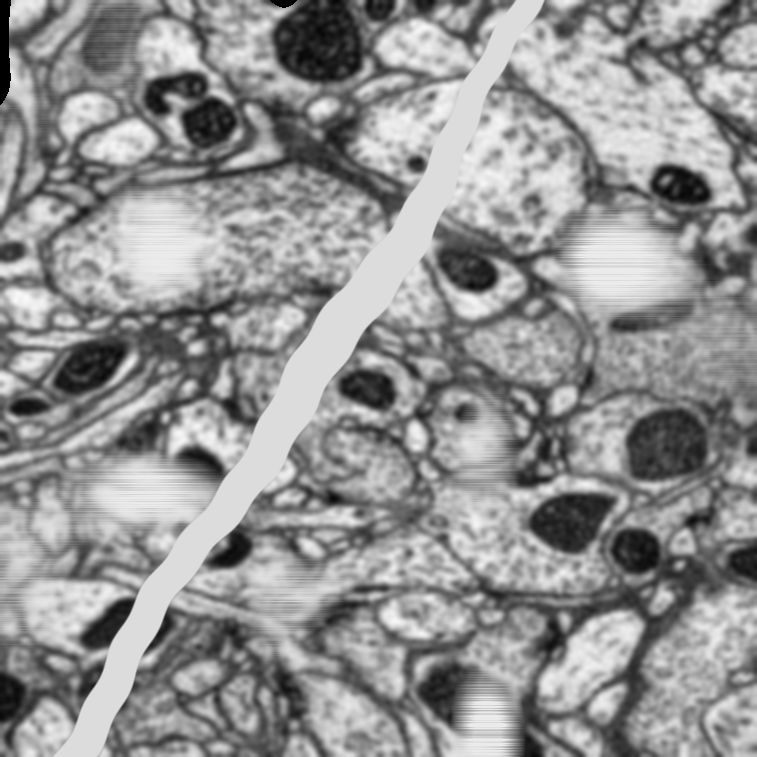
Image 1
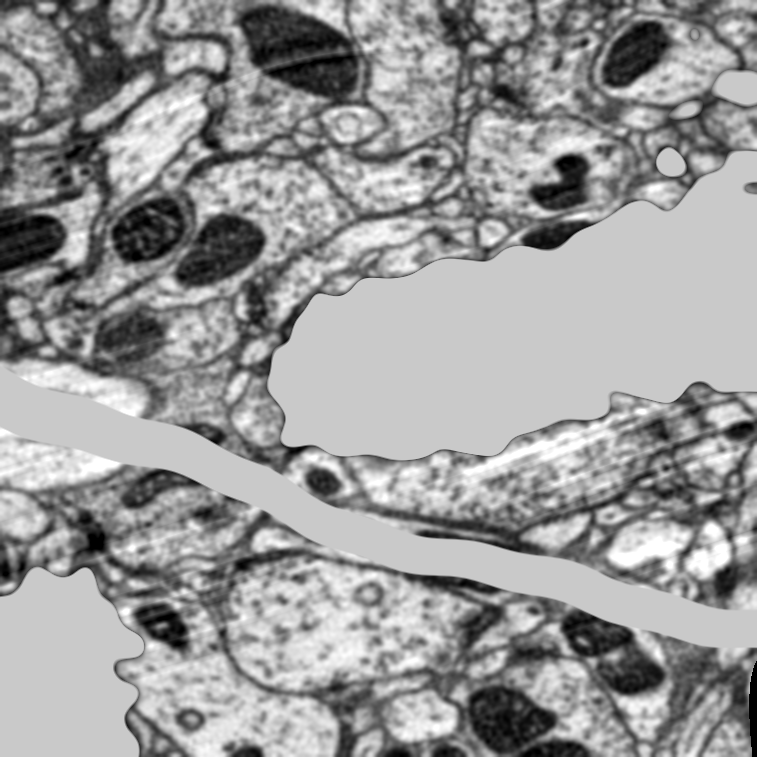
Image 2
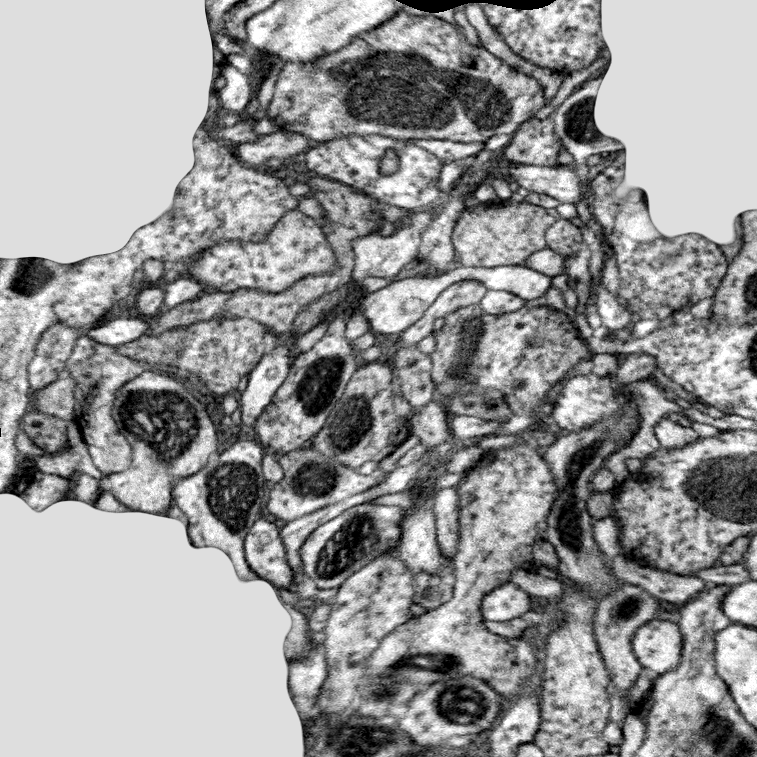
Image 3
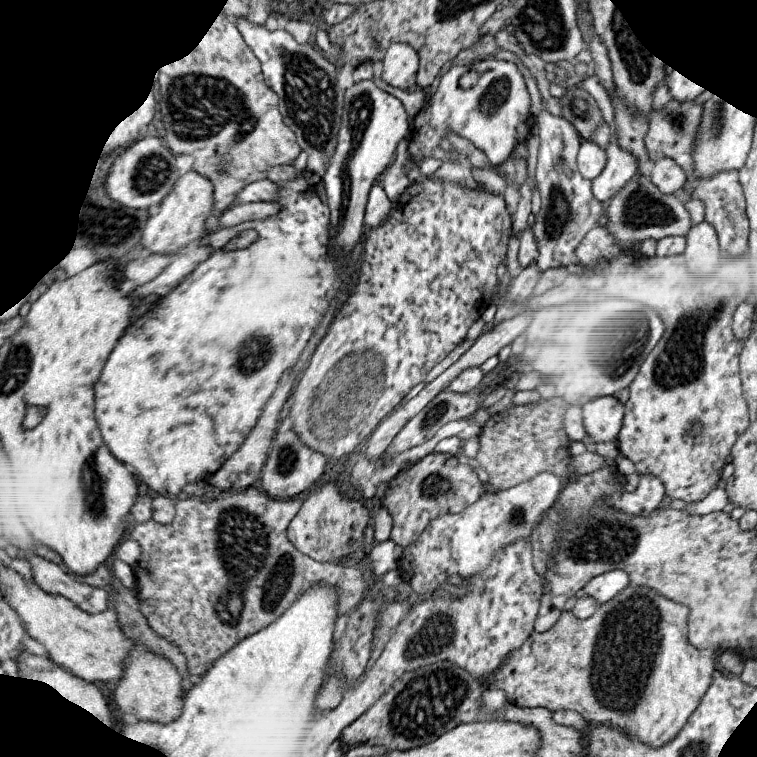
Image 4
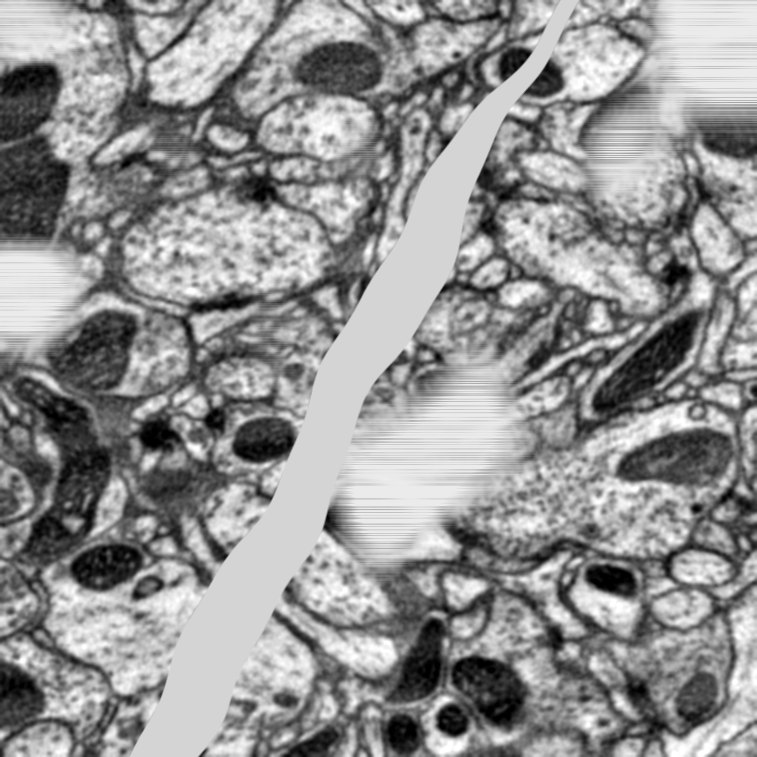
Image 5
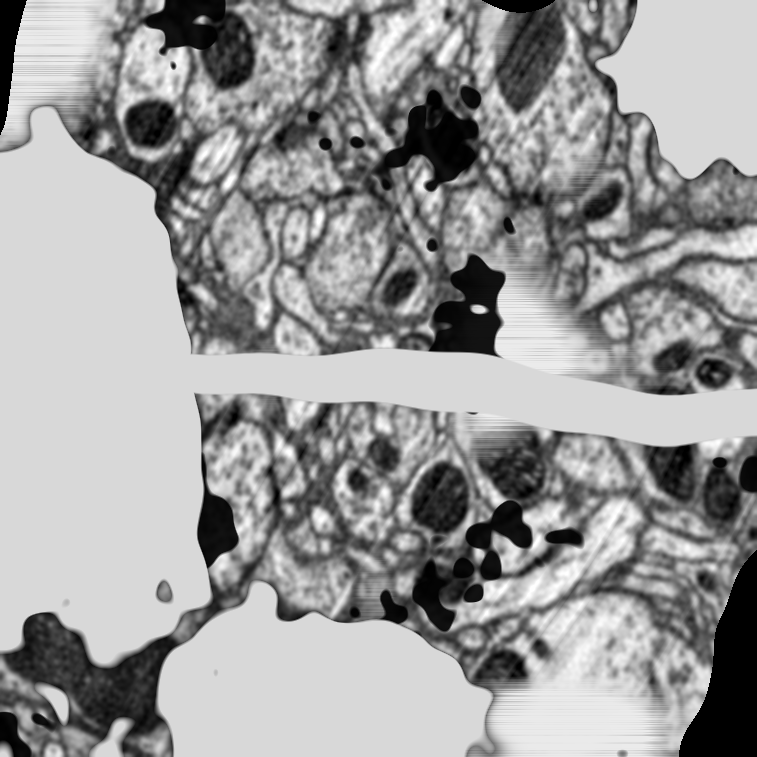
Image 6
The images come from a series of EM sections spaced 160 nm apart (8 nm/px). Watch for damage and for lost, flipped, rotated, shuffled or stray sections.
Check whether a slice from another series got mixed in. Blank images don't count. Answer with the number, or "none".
none

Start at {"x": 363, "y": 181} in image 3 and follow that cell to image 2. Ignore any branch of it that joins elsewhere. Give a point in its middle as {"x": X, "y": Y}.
{"x": 347, "y": 126}

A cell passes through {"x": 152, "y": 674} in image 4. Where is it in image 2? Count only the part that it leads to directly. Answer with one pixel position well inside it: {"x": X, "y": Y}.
{"x": 18, "y": 516}

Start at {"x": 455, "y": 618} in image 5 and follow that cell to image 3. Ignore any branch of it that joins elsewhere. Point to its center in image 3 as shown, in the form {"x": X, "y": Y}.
{"x": 503, "y": 602}

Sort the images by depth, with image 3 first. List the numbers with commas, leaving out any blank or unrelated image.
3, 6, 5, 1, 2, 4

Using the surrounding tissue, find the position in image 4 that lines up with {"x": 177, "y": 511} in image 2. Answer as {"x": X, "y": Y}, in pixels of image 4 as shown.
{"x": 235, "y": 572}

